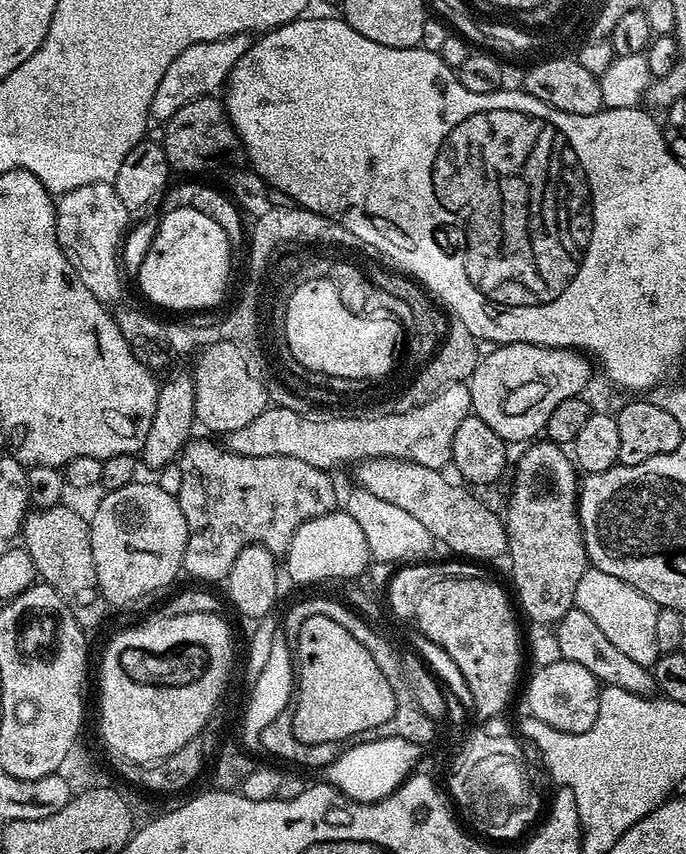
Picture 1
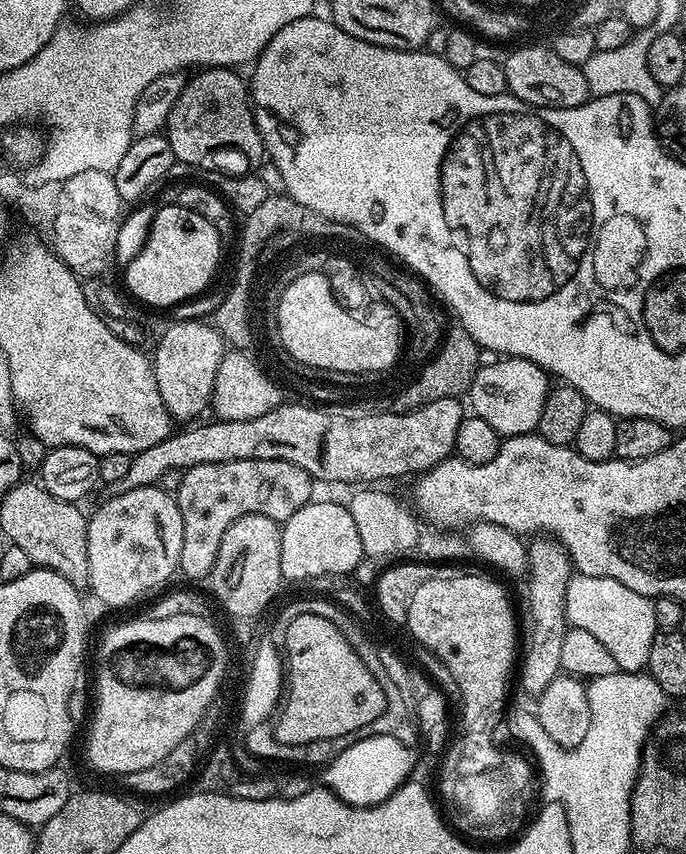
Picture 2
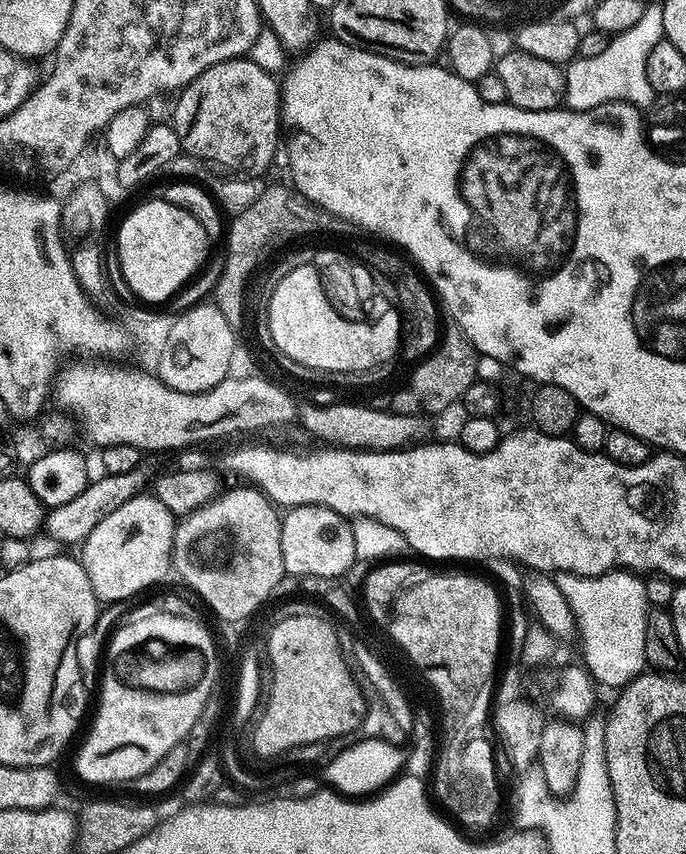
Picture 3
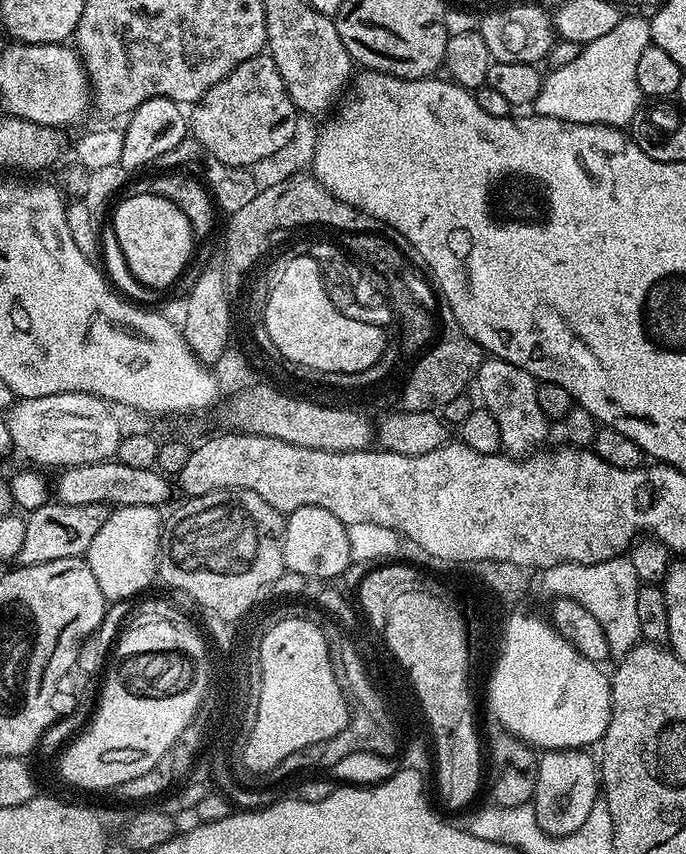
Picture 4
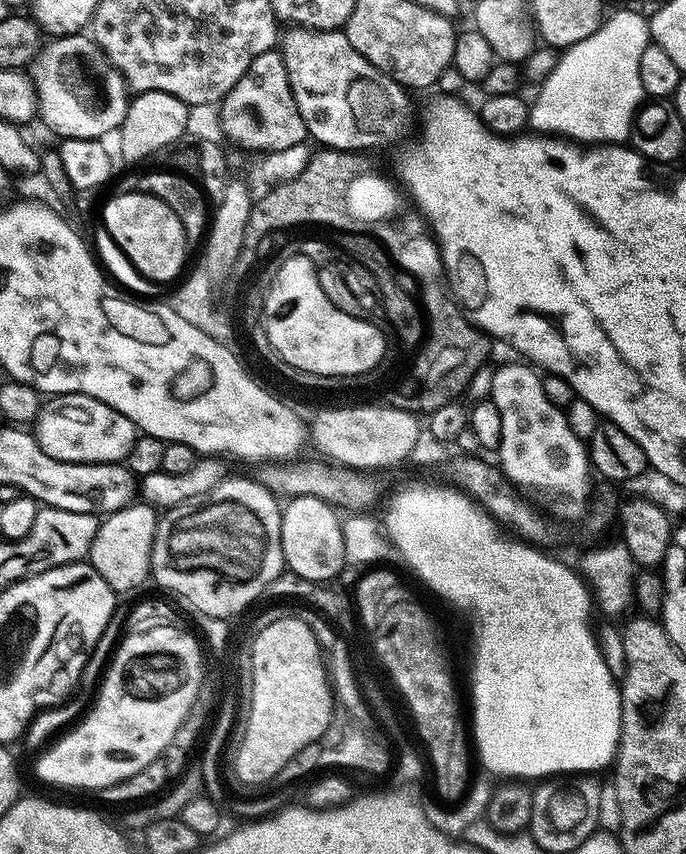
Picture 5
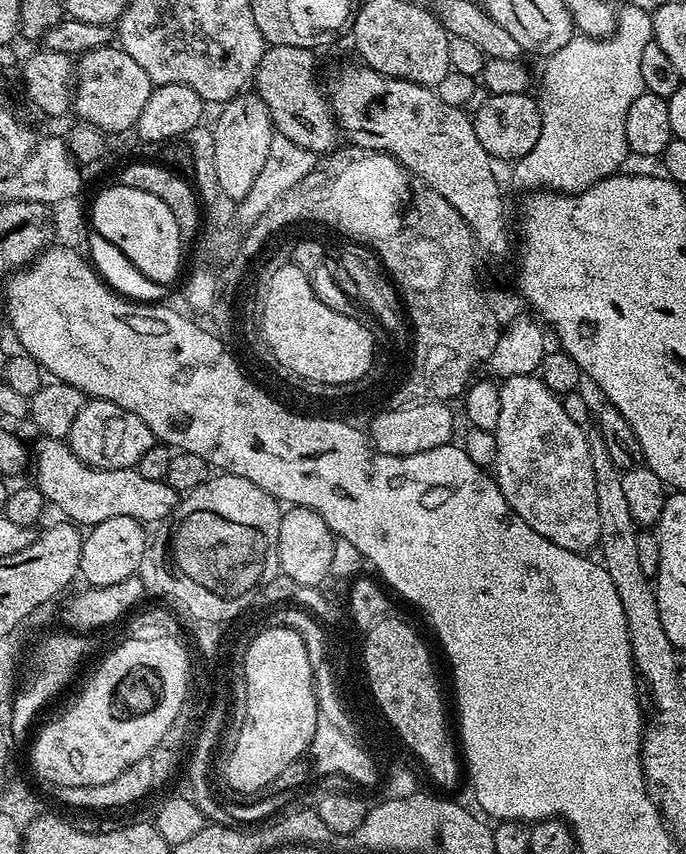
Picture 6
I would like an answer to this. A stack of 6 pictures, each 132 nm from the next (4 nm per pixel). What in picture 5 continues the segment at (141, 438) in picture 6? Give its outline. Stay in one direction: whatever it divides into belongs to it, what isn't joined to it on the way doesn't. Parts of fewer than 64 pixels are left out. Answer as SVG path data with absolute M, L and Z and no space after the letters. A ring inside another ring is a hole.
M65 393L49 400L36 420L34 435L50 458L83 464L113 464L127 459L138 429L125 415L88 395Z

